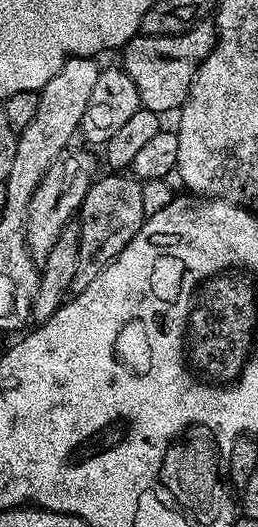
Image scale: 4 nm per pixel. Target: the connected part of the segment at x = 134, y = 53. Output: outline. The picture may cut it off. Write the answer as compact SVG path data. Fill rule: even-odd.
M211 19L201 20L199 24L177 36L137 34L122 49L122 67L138 90L140 107L161 114L167 114L171 108L172 111L179 109L188 96L193 75L200 69L202 61L212 53L215 44L216 26Z

